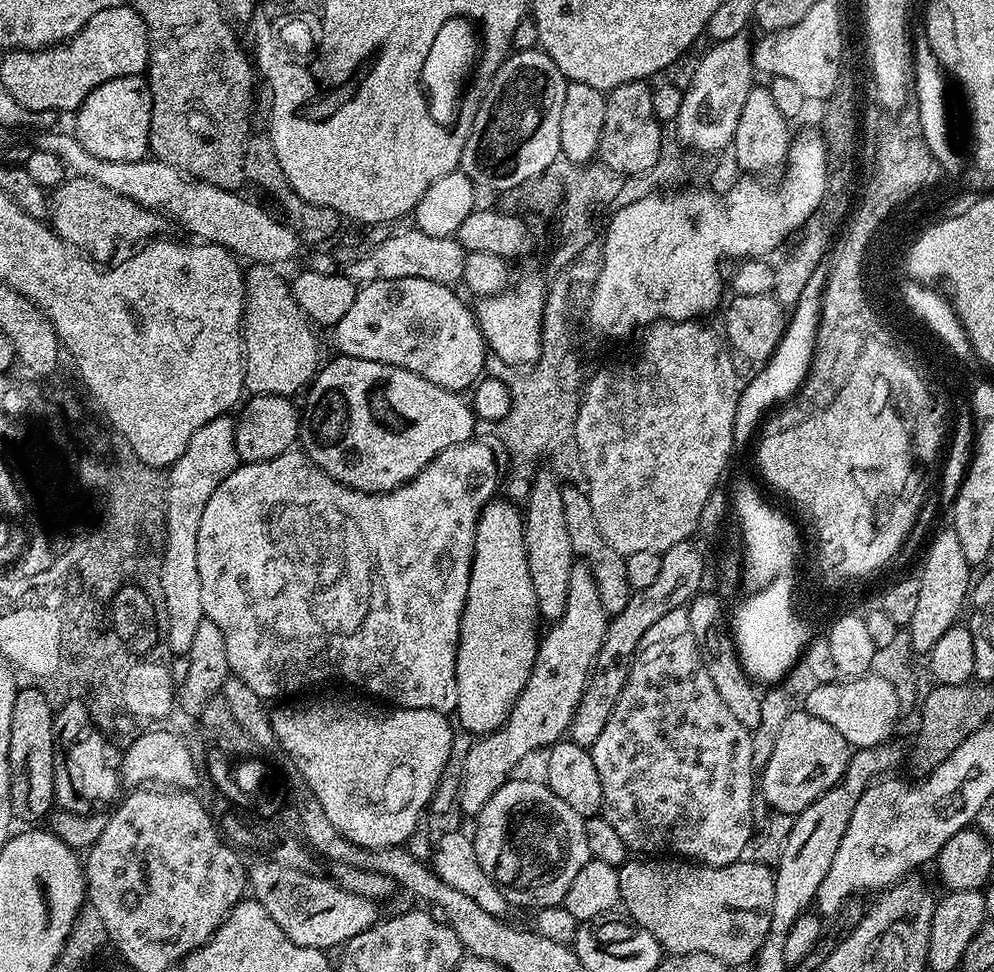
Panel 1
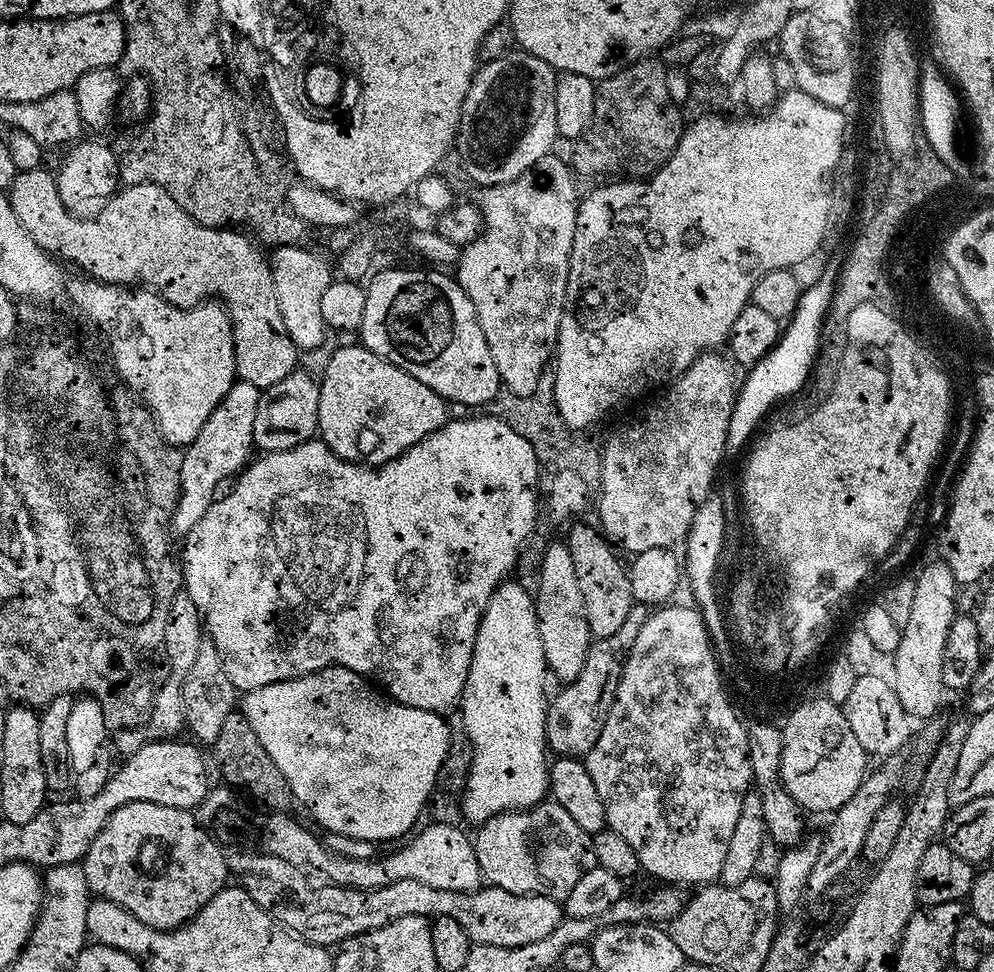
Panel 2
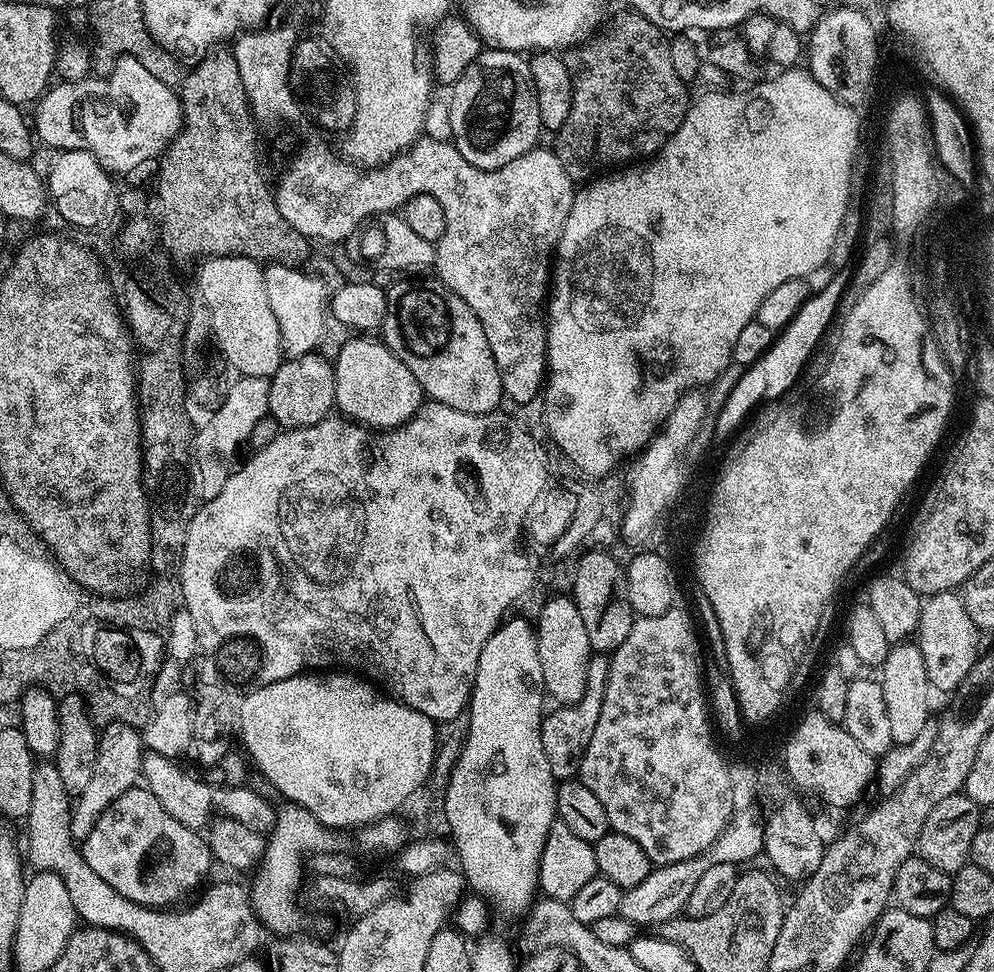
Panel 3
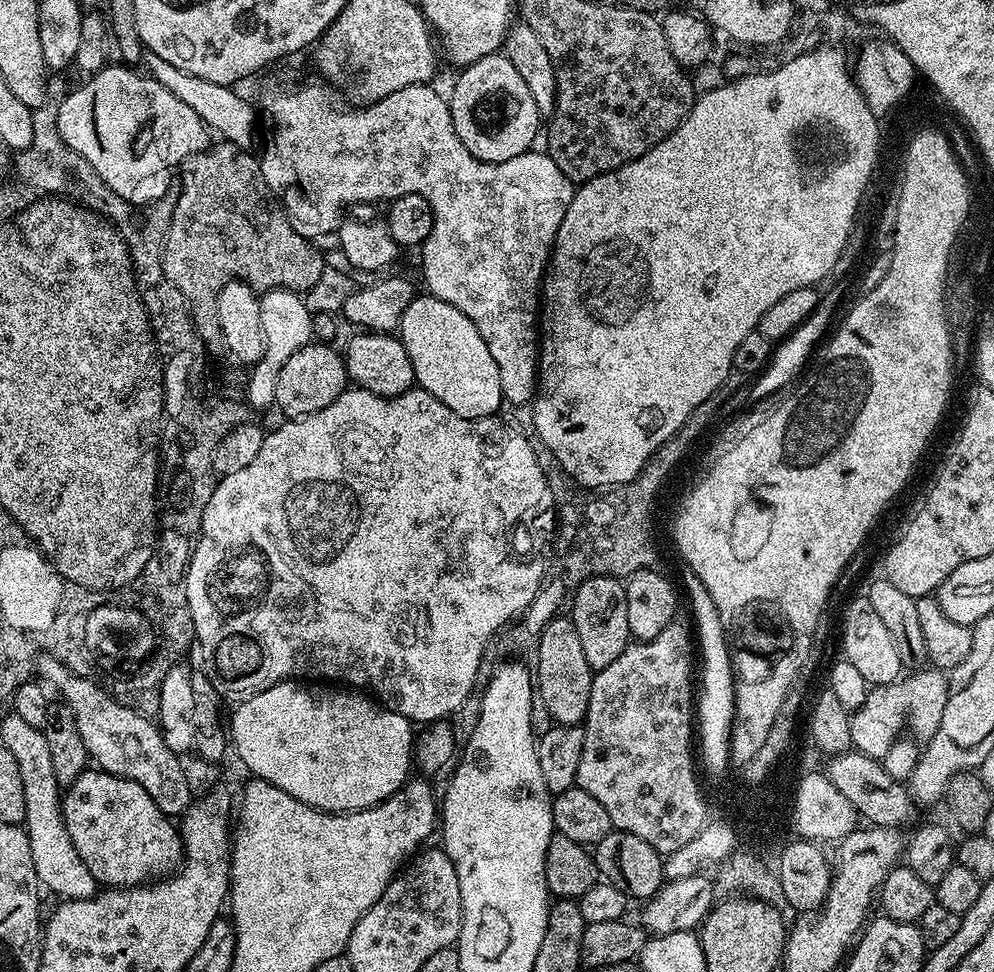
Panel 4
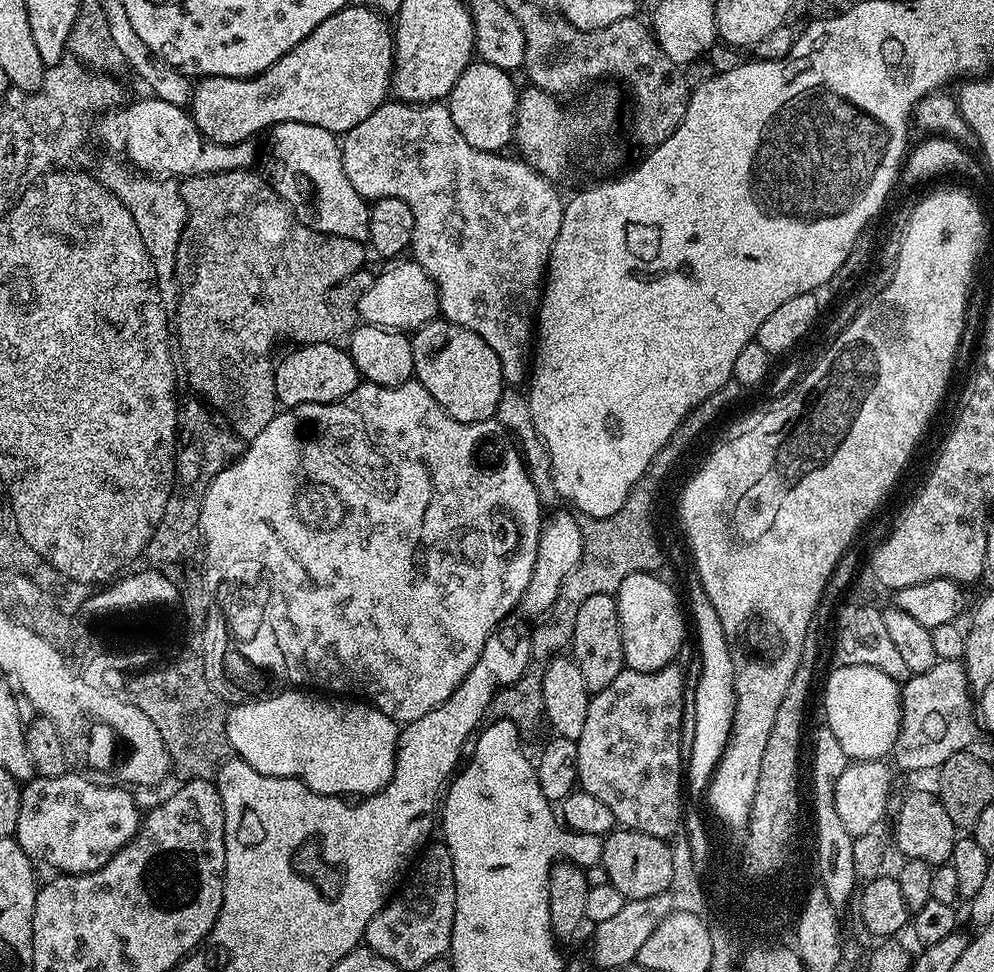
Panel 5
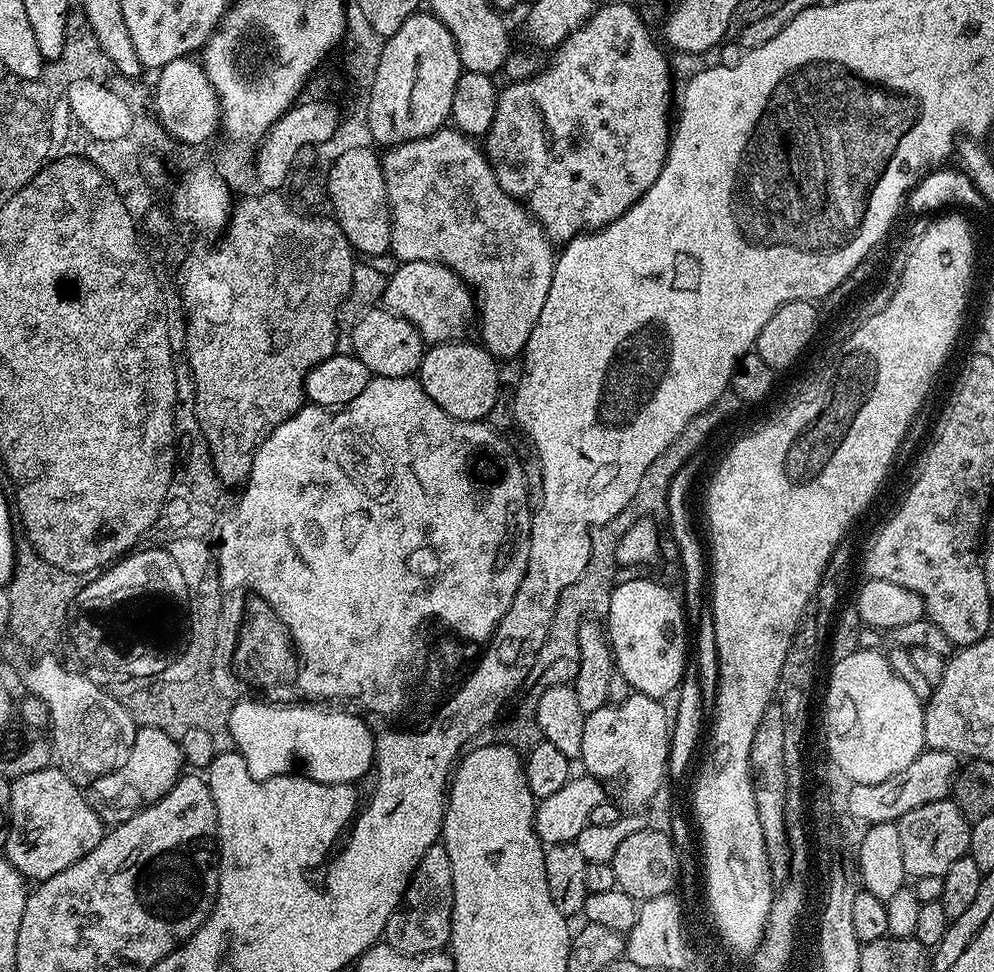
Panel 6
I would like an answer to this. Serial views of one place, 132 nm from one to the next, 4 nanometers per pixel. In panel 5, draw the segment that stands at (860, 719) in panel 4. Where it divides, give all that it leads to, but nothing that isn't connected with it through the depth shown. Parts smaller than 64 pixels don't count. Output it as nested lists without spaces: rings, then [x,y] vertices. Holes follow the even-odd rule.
[[[937,660],[934,666],[930,666],[930,670],[926,670],[926,674],[911,675],[903,681],[900,693],[900,733],[894,749],[898,767],[908,772],[924,772],[927,768],[936,770],[951,755],[973,747],[978,712],[973,697],[972,700],[968,697],[968,672],[964,666],[959,660]]]

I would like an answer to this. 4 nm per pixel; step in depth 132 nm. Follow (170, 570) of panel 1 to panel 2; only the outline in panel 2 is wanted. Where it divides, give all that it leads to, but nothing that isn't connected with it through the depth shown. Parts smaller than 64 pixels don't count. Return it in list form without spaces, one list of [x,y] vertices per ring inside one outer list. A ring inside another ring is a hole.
[[[239,390],[228,392],[226,398],[222,398],[222,402],[216,407],[216,414],[210,414],[210,418],[206,418],[204,423],[206,432],[198,434],[202,436],[202,440],[198,444],[187,445],[182,460],[182,467],[186,473],[184,499],[183,504],[179,504],[178,510],[172,515],[171,531],[173,533],[187,534],[197,524],[198,518],[206,514],[204,505],[210,506],[212,501],[217,499],[216,487],[227,476],[235,477],[249,463],[254,452],[250,430],[254,430],[254,417],[258,414],[260,392],[244,391],[248,392],[239,392]],[[180,594],[178,600],[180,604],[176,604],[176,621],[174,621],[174,626],[169,626],[168,628],[169,652],[171,652],[169,676],[162,682],[162,688],[153,694],[153,698],[150,701],[151,712],[146,723],[148,735],[144,733],[144,730],[128,730],[119,737],[121,738],[121,746],[125,748],[125,753],[129,754],[135,751],[136,748],[147,744],[148,741],[179,737],[181,735],[179,732],[183,733],[185,731],[182,686],[184,685],[186,674],[190,674],[190,666],[194,666],[194,661],[198,658],[200,643],[206,638],[206,633],[198,610],[191,598],[187,594]]]

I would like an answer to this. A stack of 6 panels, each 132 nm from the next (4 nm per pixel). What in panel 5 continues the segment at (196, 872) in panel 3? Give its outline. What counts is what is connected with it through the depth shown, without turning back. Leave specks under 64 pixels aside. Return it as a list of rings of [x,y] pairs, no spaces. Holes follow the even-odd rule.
[[[69,770],[60,776],[36,776],[21,787],[14,839],[32,861],[40,863],[41,860],[57,868],[57,873],[80,876],[83,872],[98,870],[106,866],[108,859],[122,850],[122,846],[129,844],[140,828],[142,808],[140,812],[135,798],[128,792],[131,791],[127,787],[97,782],[76,770]]]

